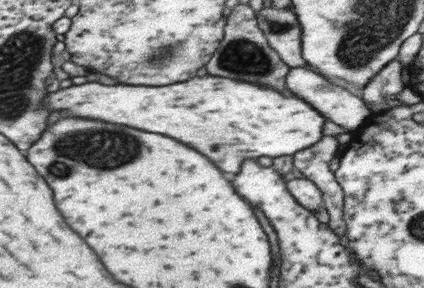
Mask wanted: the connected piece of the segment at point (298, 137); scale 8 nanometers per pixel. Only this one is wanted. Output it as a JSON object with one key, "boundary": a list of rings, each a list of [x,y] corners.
{"boundary":[[[194,77],[186,83],[176,83],[170,87],[134,87],[134,85],[102,85],[102,83],[86,83],[86,85],[72,85],[68,89],[60,89],[46,97],[46,107],[58,111],[68,117],[86,117],[98,119],[106,123],[128,125],[134,129],[170,135],[198,151],[206,157],[214,159],[222,171],[238,173],[242,163],[252,157],[282,157],[294,155],[314,143],[318,143],[324,135],[326,119],[304,99],[290,97],[280,91],[260,87],[254,83],[238,83],[234,79],[224,77]]]}

